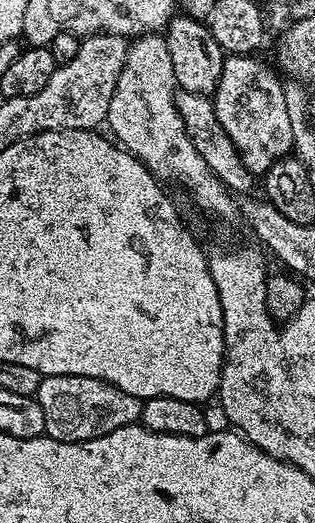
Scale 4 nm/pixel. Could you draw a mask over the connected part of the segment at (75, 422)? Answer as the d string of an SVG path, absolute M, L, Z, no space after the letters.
M44 375L38 401L45 413L45 434L66 443L84 443L115 429L136 426L143 418L144 400L133 397L97 377L80 375Z

